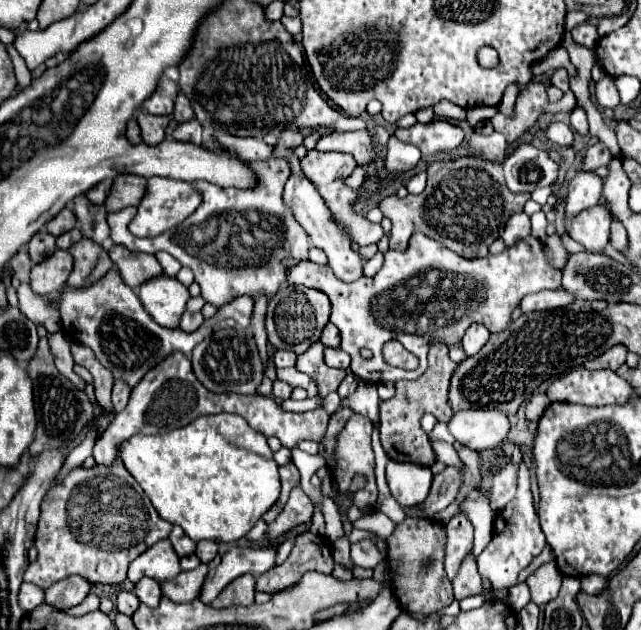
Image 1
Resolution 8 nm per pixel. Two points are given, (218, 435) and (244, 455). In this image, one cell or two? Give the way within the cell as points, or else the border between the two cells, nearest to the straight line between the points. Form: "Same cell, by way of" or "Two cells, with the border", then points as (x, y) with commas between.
Same cell, by way of (219, 441)

